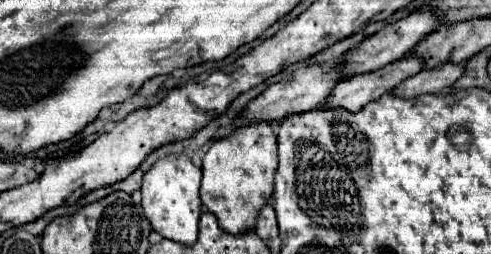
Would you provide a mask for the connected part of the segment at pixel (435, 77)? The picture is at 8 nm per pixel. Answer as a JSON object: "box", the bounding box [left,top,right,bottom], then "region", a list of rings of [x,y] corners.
{"box":[393,63,465,97],"region":[[[443,63],[435,69],[423,69],[421,73],[409,77],[399,87],[395,87],[393,93],[399,93],[401,97],[415,97],[419,93],[441,93],[447,87],[453,87],[455,81],[465,73],[465,63]]]}

